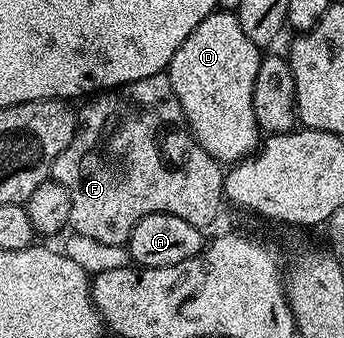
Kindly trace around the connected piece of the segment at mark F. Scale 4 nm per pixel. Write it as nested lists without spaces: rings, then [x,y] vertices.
[[[168,74],[124,83],[122,87],[94,94],[86,103],[89,104],[77,115],[76,133],[67,149],[55,157],[51,172],[52,178],[71,193],[69,227],[76,234],[92,237],[103,245],[125,245],[131,229],[151,213],[165,211],[202,229],[216,221],[225,194],[225,171],[193,138]]]

